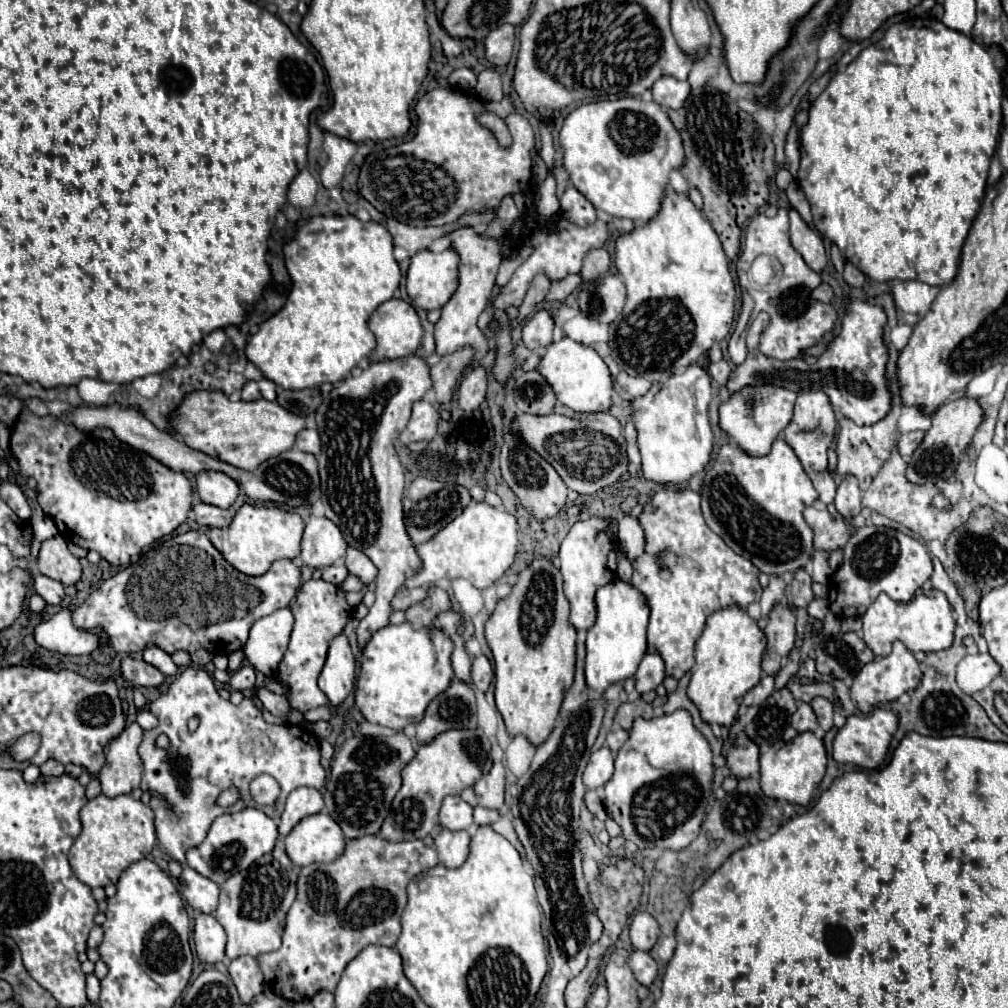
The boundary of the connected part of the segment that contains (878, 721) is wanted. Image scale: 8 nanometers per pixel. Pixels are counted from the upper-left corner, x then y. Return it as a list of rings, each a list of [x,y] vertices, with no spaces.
[[[874,708],[870,714],[864,716],[850,716],[844,724],[844,728],[838,730],[834,744],[832,744],[832,756],[836,762],[840,764],[856,764],[860,768],[866,770],[874,770],[878,768],[888,752],[892,734],[898,728],[898,718],[894,712],[890,710],[882,710],[882,708]]]

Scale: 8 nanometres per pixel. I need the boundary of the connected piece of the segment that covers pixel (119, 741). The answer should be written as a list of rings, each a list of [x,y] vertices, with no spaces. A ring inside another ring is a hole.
[[[134,722],[110,742],[106,764],[98,774],[104,796],[114,798],[140,788],[142,762],[138,758],[138,746],[142,742],[142,732],[144,730]]]

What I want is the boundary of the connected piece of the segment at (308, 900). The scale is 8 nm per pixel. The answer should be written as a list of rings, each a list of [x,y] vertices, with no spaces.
[[[362,836],[362,838],[346,840],[346,850],[344,850],[344,854],[342,854],[340,858],[336,858],[334,862],[302,866],[302,868],[300,868],[300,874],[298,874],[298,896],[296,896],[292,908],[288,910],[286,928],[284,928],[284,934],[282,934],[282,946],[280,946],[276,952],[268,952],[268,954],[260,954],[260,956],[258,956],[258,964],[260,964],[262,972],[264,972],[266,984],[268,984],[274,992],[278,992],[280,996],[284,996],[286,1000],[292,1000],[292,1002],[296,1002],[296,1000],[308,1000],[308,998],[312,998],[318,990],[330,990],[330,992],[334,992],[342,970],[346,968],[346,964],[348,964],[362,948],[366,948],[366,946],[370,946],[370,944],[382,944],[382,946],[394,946],[394,944],[396,944],[396,940],[398,940],[398,936],[400,936],[400,930],[402,930],[402,926],[400,926],[400,916],[402,916],[402,910],[404,910],[406,898],[408,898],[406,886],[408,886],[408,882],[410,882],[416,874],[420,874],[422,870],[428,870],[430,866],[436,866],[436,864],[438,864],[436,850],[430,848],[430,846],[426,846],[422,840],[418,840],[418,842],[398,842],[398,844],[392,844],[392,842],[380,840],[380,838],[376,838],[376,836]]]

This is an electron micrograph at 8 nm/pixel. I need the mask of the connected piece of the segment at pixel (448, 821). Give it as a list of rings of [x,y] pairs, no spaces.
[[[446,796],[440,808],[440,824],[450,830],[468,830],[472,826],[472,806],[460,796]]]

